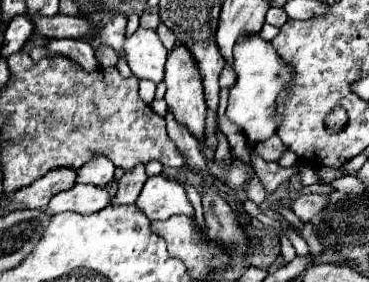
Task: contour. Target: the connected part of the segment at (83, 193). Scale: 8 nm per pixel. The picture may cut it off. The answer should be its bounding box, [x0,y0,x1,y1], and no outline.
[44,185,112,217]

